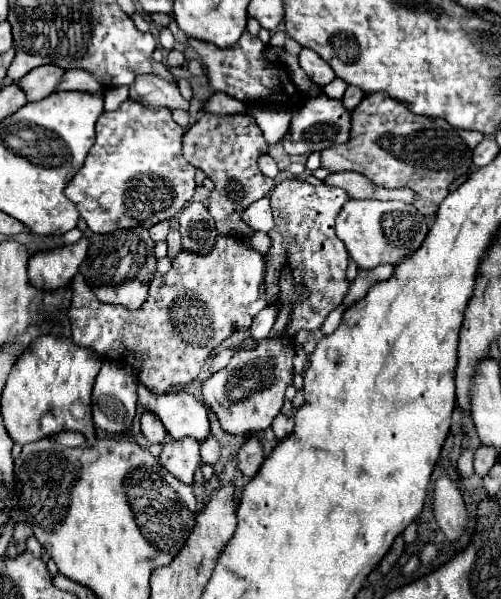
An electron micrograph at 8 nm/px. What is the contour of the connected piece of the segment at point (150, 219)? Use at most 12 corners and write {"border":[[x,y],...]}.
{"border":[[127,99],[65,187],[93,233],[171,219],[195,167],[169,109]]}

